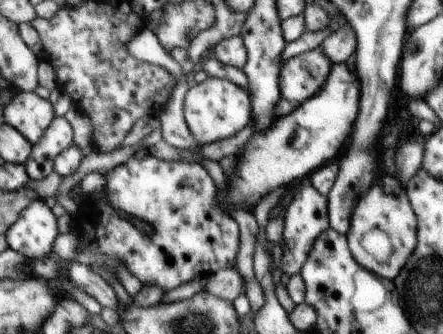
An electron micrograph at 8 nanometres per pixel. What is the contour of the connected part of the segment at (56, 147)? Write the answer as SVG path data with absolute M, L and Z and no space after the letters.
M56 117L39 142L32 146L24 164L25 175L31 180L43 180L54 171L54 160L74 144L74 130L69 121Z

